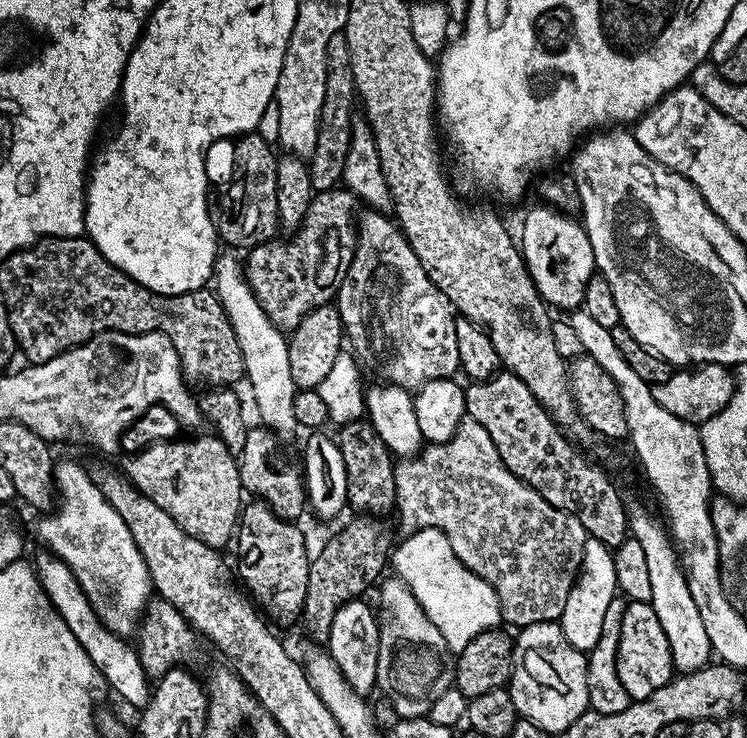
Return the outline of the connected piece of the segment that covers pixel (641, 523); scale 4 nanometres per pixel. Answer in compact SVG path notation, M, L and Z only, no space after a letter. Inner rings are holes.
M629 503L627 509L631 539L638 541L646 553L652 591L650 603L654 614L658 614L658 622L662 622L662 634L666 634L666 642L670 642L672 667L680 674L697 672L713 659L714 653L706 634L706 625L702 623L702 614L698 614L698 606L694 606L694 598L690 598L688 583L684 577L684 569L680 567L674 542L665 525L659 519L656 521L642 505Z

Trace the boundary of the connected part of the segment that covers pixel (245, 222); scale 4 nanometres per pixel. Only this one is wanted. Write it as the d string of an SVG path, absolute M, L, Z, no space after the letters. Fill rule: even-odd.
M245 134L235 141L236 144L232 148L232 181L228 184L228 189L224 192L224 205L220 208L220 216L218 212L218 219L215 221L216 231L219 239L224 240L232 248L244 248L243 250L251 250L257 248L260 244L267 244L277 239L276 232L280 228L280 219L278 218L278 174L276 173L276 161L278 159L277 153L272 153L272 148L266 141L260 137L260 134Z

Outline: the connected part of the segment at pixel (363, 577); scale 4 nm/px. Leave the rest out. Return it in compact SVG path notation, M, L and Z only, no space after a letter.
M367 514L355 517L333 540L328 540L320 548L320 553L311 557L306 582L306 602L302 613L304 628L320 642L327 641L330 626L334 622L336 611L342 604L359 600L365 595L368 583L381 579L384 564L389 563L394 547L392 532L379 519Z

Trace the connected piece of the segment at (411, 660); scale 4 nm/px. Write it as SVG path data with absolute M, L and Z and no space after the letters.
M395 574L389 576L389 580L381 579L378 584L380 641L376 688L388 699L388 704L397 712L397 717L415 720L427 717L437 698L447 688L453 687L454 654L446 646L446 638L442 638L434 622L430 622L406 582Z

